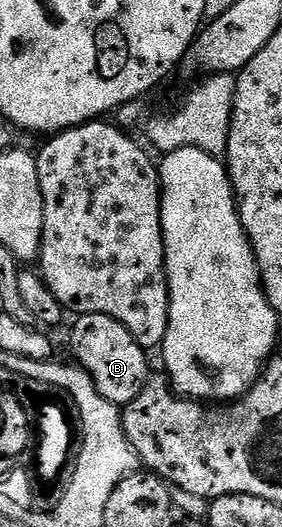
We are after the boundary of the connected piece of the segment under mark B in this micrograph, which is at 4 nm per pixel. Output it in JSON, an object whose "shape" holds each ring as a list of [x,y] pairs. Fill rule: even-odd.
{"shape":[[[82,315],[75,320],[72,327],[72,351],[76,354],[75,362],[83,367],[85,373],[94,381],[98,393],[106,397],[106,401],[117,405],[127,405],[142,393],[148,384],[148,355],[145,348],[134,341],[130,329],[114,317],[105,315]]]}

